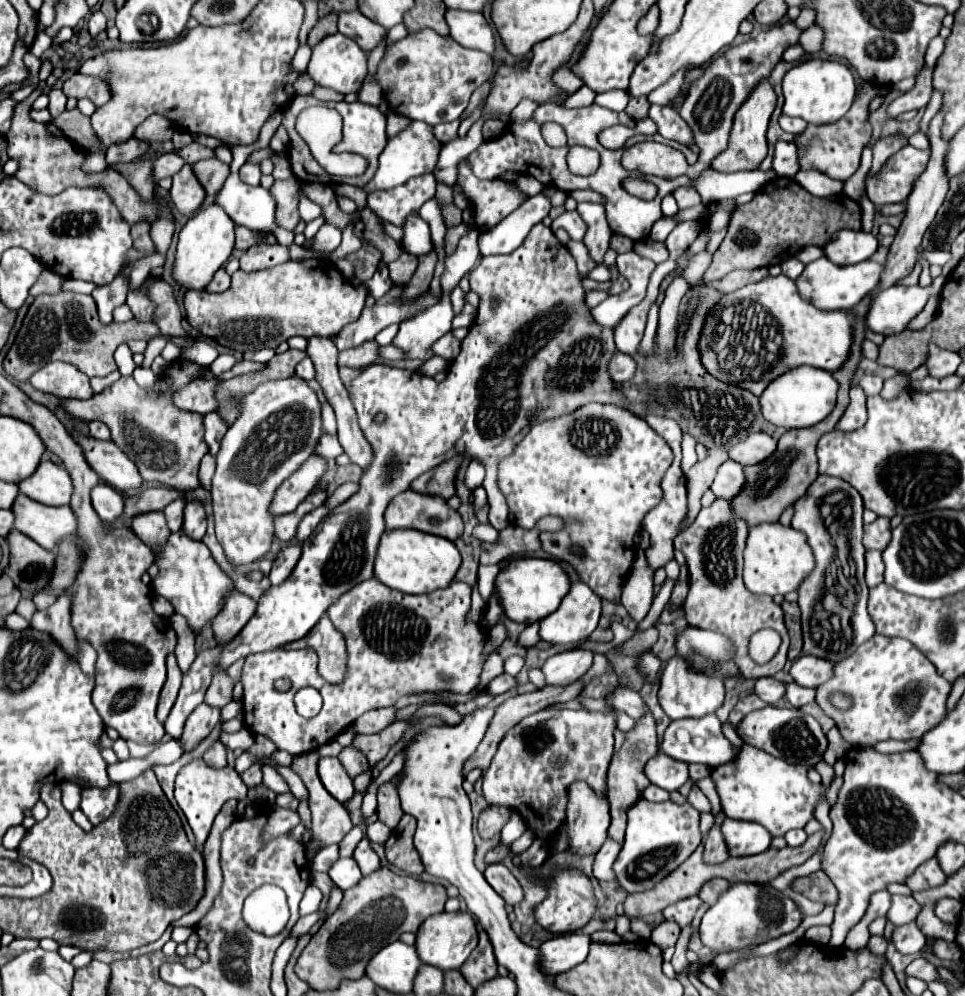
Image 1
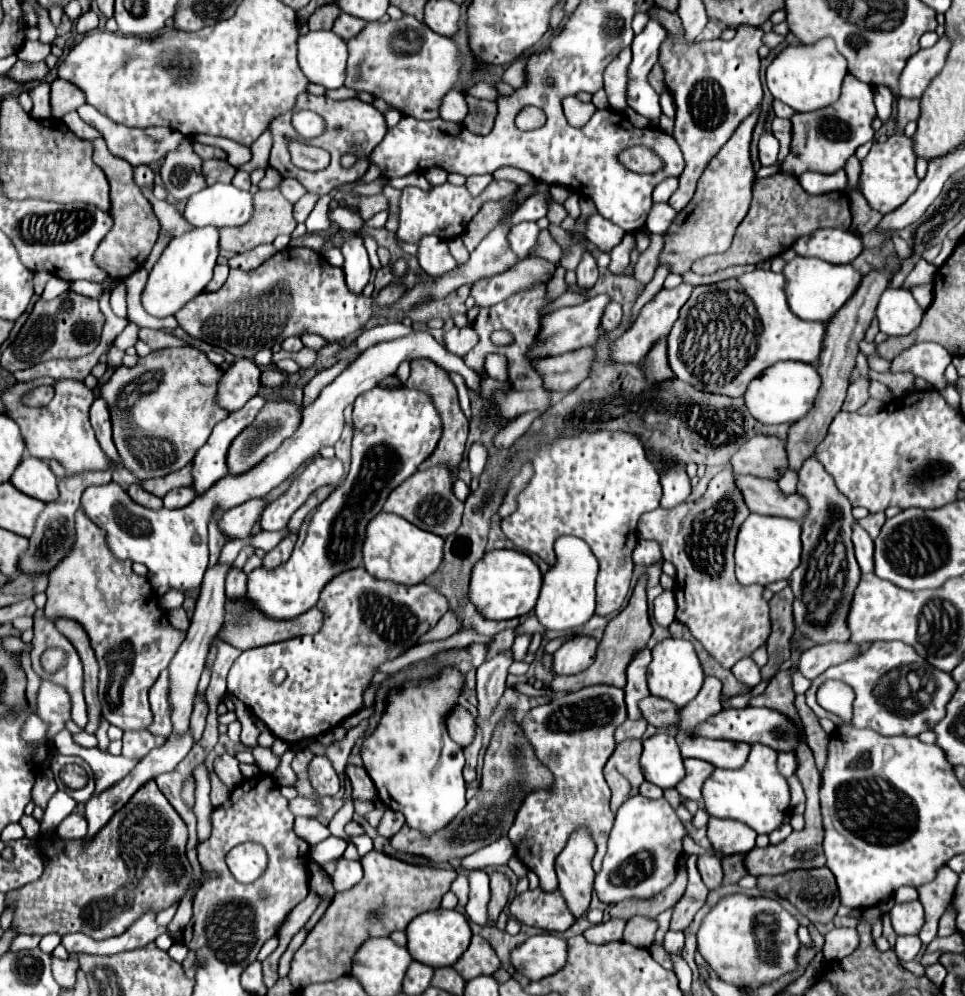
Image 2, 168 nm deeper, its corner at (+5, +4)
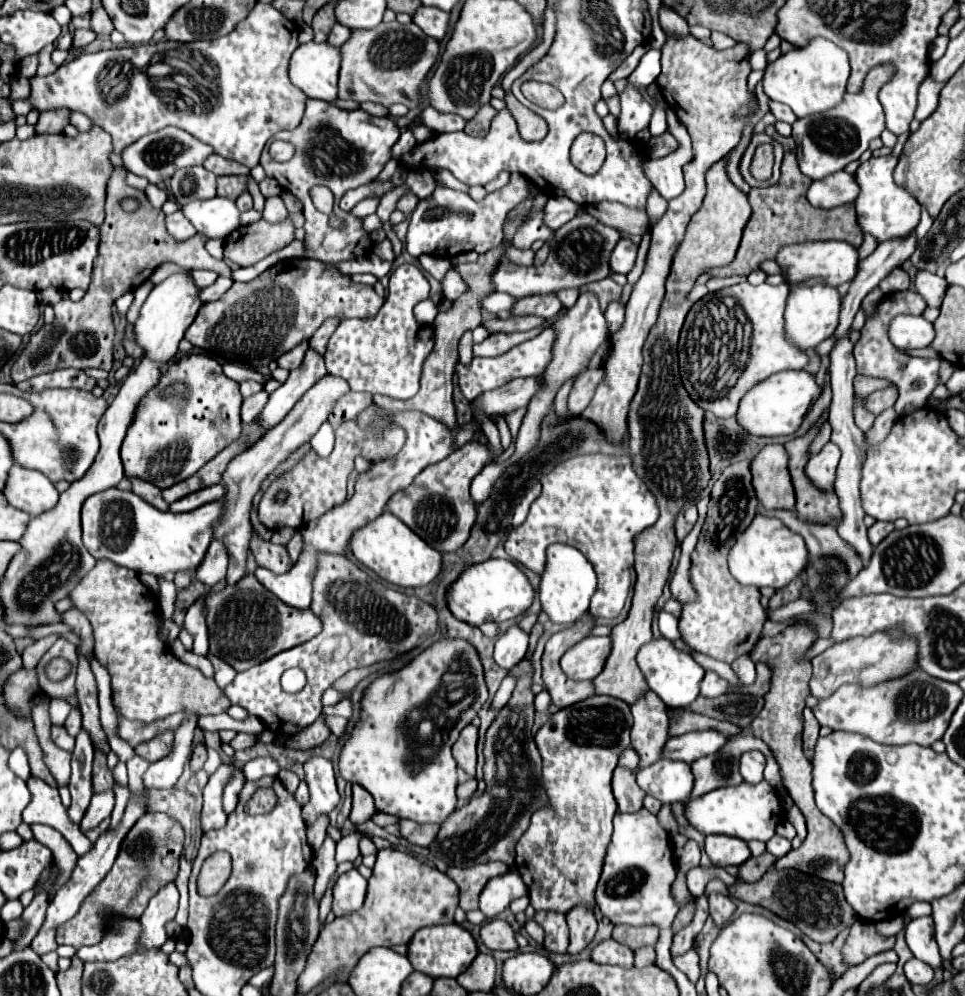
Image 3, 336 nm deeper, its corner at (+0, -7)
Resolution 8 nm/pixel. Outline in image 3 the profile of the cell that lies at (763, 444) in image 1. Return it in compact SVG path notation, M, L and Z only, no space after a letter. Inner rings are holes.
M766 445L750 463L752 485L758 501L766 509L792 509L794 487L788 473L788 453L784 445Z

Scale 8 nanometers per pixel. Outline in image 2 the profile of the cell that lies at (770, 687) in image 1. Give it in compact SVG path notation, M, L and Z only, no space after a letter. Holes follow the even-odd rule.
M741 658L739 662L735 662L733 668L731 668L731 672L733 672L733 676L735 676L739 682L743 682L743 684L747 684L747 686L751 686L751 688L761 682L759 666L757 666L751 658Z

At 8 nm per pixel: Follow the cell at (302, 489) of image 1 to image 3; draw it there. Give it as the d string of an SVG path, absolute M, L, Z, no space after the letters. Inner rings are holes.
M212 541L208 547L208 553L202 561L202 565L196 571L196 579L202 581L204 585L216 585L220 579L226 577L226 567L228 567L228 549L220 541Z

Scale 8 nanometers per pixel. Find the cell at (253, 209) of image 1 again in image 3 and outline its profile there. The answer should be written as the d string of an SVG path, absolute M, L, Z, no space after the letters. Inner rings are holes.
M228 197L192 201L182 207L182 213L198 233L210 239L224 239L240 227L240 211Z

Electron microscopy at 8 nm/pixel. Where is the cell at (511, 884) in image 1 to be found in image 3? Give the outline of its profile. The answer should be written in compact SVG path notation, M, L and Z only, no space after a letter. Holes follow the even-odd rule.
M496 917L496 919L482 925L480 939L488 949L504 949L504 951L518 949L516 941L514 941L512 927L500 917Z

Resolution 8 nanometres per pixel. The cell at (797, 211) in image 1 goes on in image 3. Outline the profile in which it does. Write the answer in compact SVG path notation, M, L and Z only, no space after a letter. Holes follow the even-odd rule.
M770 125L766 127L766 133L778 141L784 147L784 161L782 161L782 177L774 187L766 189L750 189L748 199L752 205L752 217L750 223L744 229L742 243L738 247L736 259L718 269L708 269L712 277L728 277L728 275L750 275L754 269L760 267L760 263L768 259L776 259L778 251L792 243L804 243L804 241L820 241L820 239L844 239L854 247L860 247L862 243L862 229L856 223L856 211L854 205L844 205L836 209L816 209L808 203L806 191L810 187L810 179L802 175L798 169L798 157L796 157L796 143L792 137L782 137L776 133L776 129Z

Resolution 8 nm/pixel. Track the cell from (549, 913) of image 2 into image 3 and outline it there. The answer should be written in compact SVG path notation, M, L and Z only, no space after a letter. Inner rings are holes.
M536 911L532 917L546 933L544 947L554 953L564 953L568 949L568 925L564 913Z

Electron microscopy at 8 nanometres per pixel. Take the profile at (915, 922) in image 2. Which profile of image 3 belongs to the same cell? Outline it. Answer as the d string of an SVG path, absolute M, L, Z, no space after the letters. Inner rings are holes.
M918 917L906 925L906 943L916 959L928 963L930 967L942 965L938 945L934 941L932 917Z

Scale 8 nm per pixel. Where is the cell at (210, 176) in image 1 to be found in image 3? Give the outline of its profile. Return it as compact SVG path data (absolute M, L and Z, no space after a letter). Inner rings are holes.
M238 175L218 177L218 195L236 199L240 193L246 191L246 181L248 181L248 177L244 177L244 175L240 175L240 177Z

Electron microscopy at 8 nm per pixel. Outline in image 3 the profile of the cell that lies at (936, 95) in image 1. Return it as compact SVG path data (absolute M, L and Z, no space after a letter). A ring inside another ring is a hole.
M922 206L921 219L920 219L920 222L919 222L917 228L915 229L916 234L917 234L917 239L918 239L917 246L919 245L922 237L924 237L924 235L926 235L926 233L928 233L933 222L934 222L933 219L929 215L929 213L925 209L925 207Z

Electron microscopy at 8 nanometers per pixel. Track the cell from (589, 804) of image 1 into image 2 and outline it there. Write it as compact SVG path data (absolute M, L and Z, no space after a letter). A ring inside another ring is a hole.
M581 828L571 834L565 850L557 858L559 892L563 894L575 920L579 920L589 910L591 904L595 878L595 872L591 868L593 854L595 846L591 834L585 828Z

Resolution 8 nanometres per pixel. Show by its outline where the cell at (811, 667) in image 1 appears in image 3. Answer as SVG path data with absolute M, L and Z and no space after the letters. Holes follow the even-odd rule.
M874 633L874 637L854 637L850 641L836 643L824 653L812 659L812 679L810 691L816 699L830 697L844 683L858 685L876 685L894 677L902 677L916 667L916 645L914 641L892 641L886 633Z

